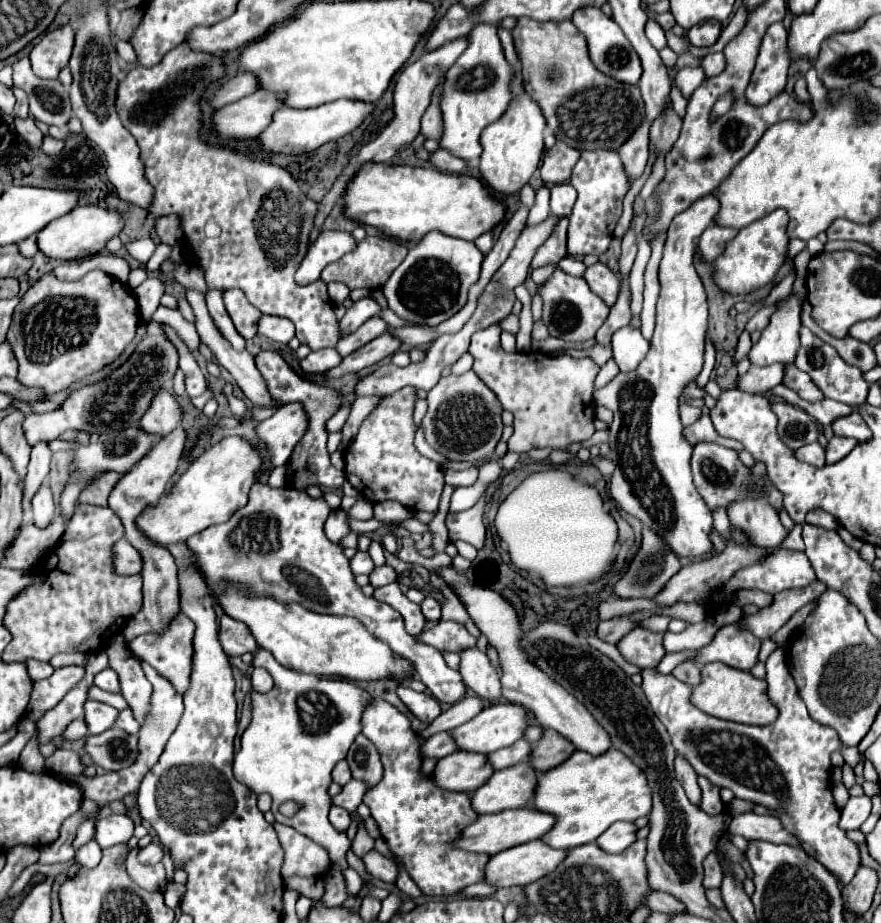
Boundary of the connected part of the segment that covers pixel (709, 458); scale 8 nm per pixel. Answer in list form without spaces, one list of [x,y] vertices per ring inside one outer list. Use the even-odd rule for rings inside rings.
[[[700,442],[694,446],[694,454],[692,454],[692,476],[694,476],[694,484],[696,490],[700,492],[700,496],[704,498],[704,502],[708,504],[710,510],[716,508],[728,508],[732,502],[738,502],[742,498],[766,498],[768,504],[772,504],[774,510],[782,510],[782,494],[780,490],[776,490],[770,482],[770,478],[766,476],[754,476],[750,468],[746,468],[740,458],[738,452],[722,448],[718,444],[710,444],[710,442]]]

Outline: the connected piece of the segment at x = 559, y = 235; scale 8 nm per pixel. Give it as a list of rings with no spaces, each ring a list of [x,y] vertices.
[[[560,218],[548,240],[540,246],[540,250],[536,250],[532,258],[532,268],[544,266],[548,262],[560,262],[566,256],[566,228],[568,228],[568,220]]]

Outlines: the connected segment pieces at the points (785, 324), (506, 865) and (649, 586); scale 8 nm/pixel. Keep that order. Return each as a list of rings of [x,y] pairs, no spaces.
[[[790,292],[776,302],[776,310],[770,316],[768,326],[762,330],[760,340],[750,350],[750,362],[758,366],[766,364],[792,364],[796,350],[800,350],[800,326],[802,326],[804,300]]]
[[[530,840],[490,856],[486,882],[498,888],[526,886],[552,872],[566,856],[566,850],[554,850],[542,840]]]
[[[644,526],[642,546],[634,560],[630,562],[628,572],[614,586],[614,594],[620,598],[652,598],[664,584],[680,570],[680,560],[670,548]]]

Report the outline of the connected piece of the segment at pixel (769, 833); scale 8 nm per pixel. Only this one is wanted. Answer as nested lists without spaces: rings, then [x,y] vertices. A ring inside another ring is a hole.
[[[742,812],[732,816],[732,822],[728,824],[732,834],[740,834],[746,840],[768,840],[774,844],[790,844],[790,846],[800,846],[792,834],[788,834],[780,820],[774,816],[758,816],[754,812]]]

